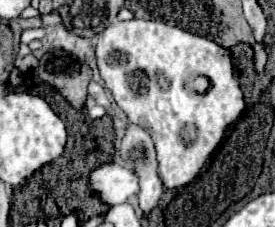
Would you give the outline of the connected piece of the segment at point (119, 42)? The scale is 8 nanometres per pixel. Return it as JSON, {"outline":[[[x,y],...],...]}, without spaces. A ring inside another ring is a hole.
{"outline":[[[132,19],[132,21],[116,21],[108,25],[100,33],[96,43],[96,63],[98,63],[100,77],[104,79],[106,87],[112,91],[116,105],[126,113],[130,123],[144,127],[152,135],[158,167],[164,185],[168,189],[184,187],[190,181],[194,181],[194,177],[200,173],[206,159],[214,153],[214,149],[224,139],[228,125],[232,125],[244,111],[244,93],[234,75],[230,49],[218,45],[208,37],[194,35],[180,27],[170,27],[164,21]],[[200,75],[208,77],[210,81],[206,93],[196,93],[194,89],[188,87],[188,81],[194,81]]]}

